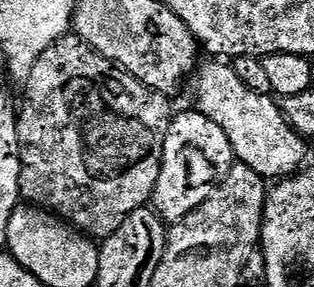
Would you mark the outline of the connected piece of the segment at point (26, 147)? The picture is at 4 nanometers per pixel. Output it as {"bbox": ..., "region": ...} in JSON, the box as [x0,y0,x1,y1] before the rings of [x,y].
{"bbox":[16,34,174,238],"region":[[[69,34],[58,38],[50,50],[34,62],[26,81],[28,89],[24,92],[24,104],[19,105],[16,117],[16,129],[18,130],[18,142],[20,143],[20,195],[29,205],[43,208],[59,216],[61,220],[72,225],[73,228],[84,233],[89,238],[103,238],[112,236],[122,226],[122,222],[136,208],[143,208],[151,201],[152,191],[158,182],[160,173],[160,159],[164,153],[164,136],[168,133],[169,123],[174,115],[174,108],[171,108],[169,97],[155,92],[152,88],[146,87],[142,82],[134,79],[129,72],[123,72],[121,68],[98,54],[84,40],[75,34]]]}

